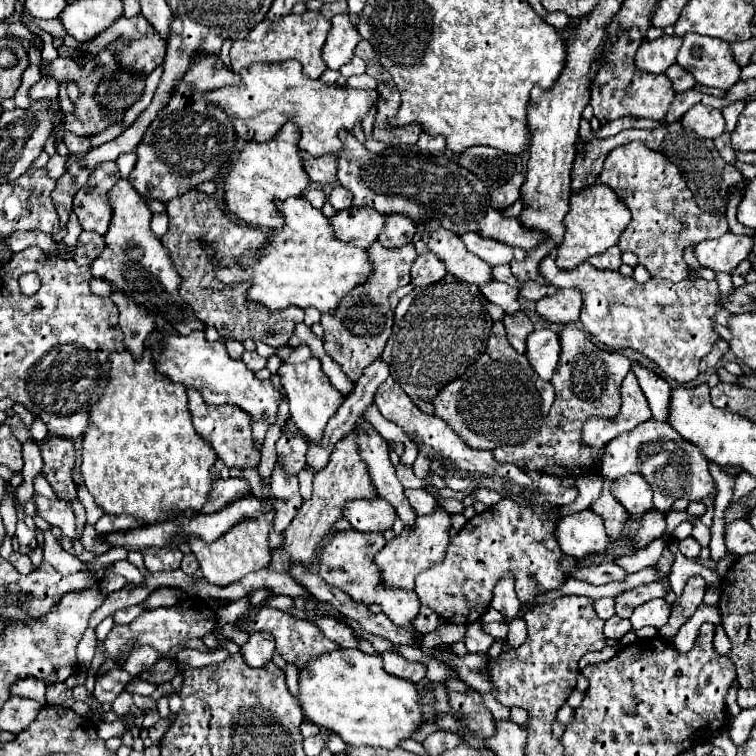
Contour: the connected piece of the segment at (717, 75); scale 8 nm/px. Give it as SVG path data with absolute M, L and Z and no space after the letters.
M701 34L683 36L683 46L677 54L677 64L687 68L695 76L695 80L699 80L699 84L711 86L711 88L721 88L721 90L729 90L741 76L741 66L735 62L729 44L725 40L701 36Z

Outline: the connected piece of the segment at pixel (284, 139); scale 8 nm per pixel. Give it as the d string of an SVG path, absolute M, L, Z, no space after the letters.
M287 122L275 140L269 142L249 142L225 178L225 202L231 214L251 226L267 226L279 230L283 226L283 214L277 210L277 200L287 200L289 196L301 196L309 188L309 176L303 168L303 158L299 156L301 130L295 122Z

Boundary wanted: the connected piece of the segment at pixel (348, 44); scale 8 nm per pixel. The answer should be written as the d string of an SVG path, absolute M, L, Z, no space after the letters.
M347 14L333 16L327 42L323 46L323 60L329 70L339 70L353 58L353 50L361 40L361 34L351 26Z

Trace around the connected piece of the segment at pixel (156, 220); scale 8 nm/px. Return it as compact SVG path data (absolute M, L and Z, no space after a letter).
M153 214L153 222L151 222L151 230L163 238L167 232L167 214Z

